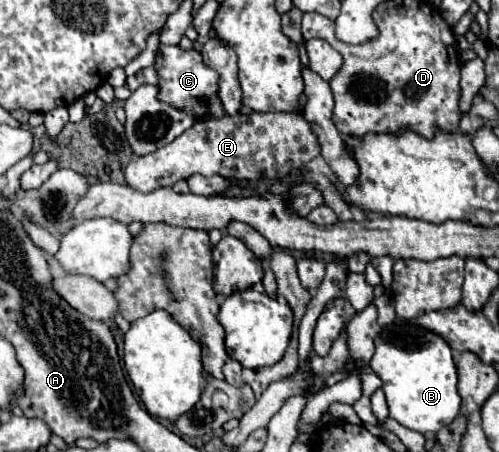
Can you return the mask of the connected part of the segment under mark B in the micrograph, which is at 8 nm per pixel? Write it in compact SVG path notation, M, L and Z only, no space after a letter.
M388 324L374 342L376 352L370 360L370 368L384 382L382 390L386 394L390 418L410 430L430 436L460 414L456 364L450 346L438 334L422 330L414 324Z

